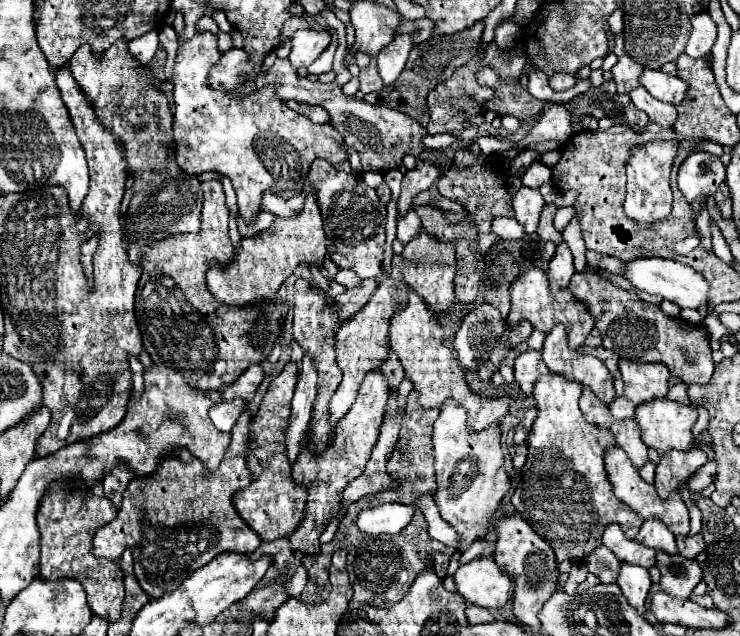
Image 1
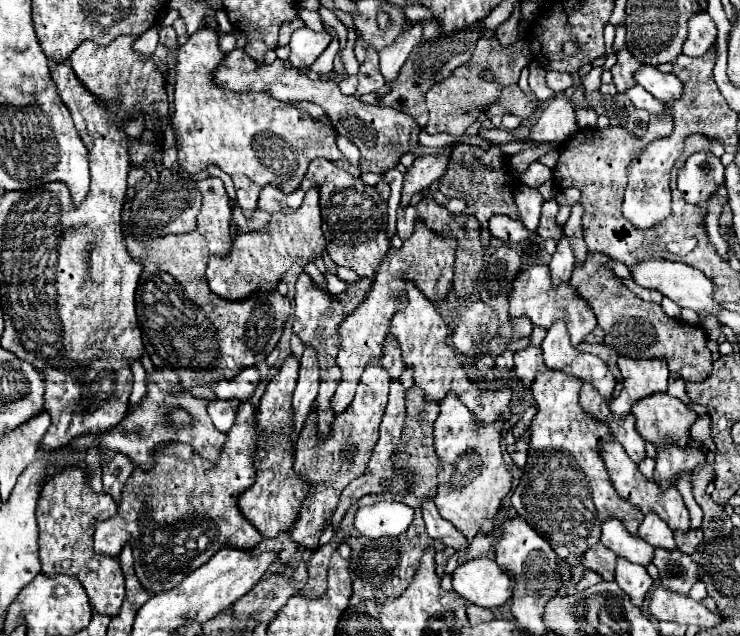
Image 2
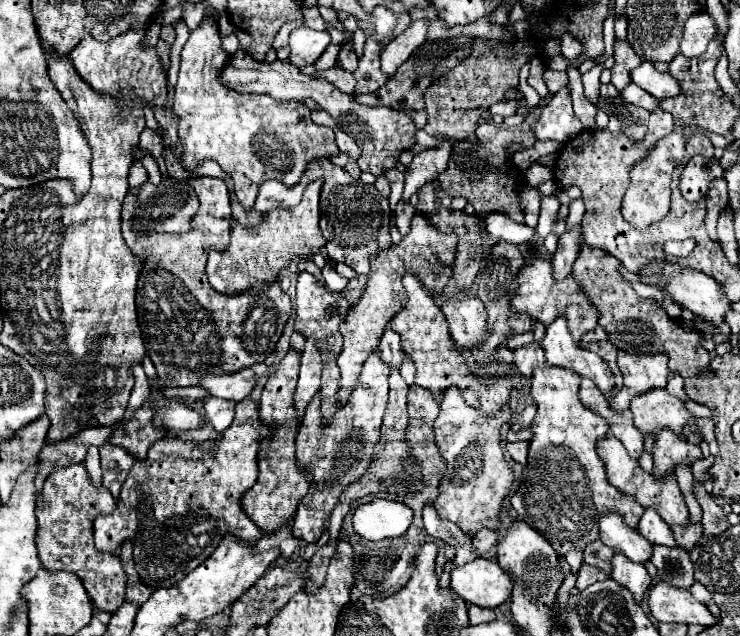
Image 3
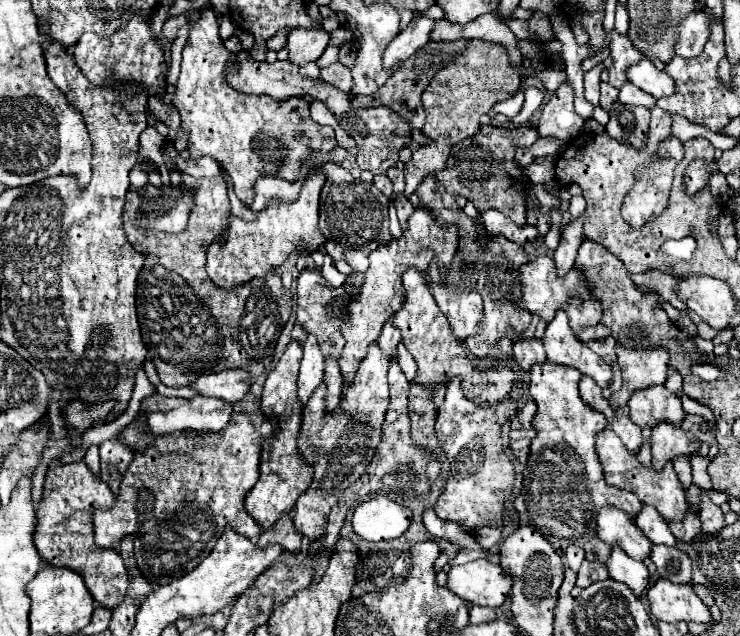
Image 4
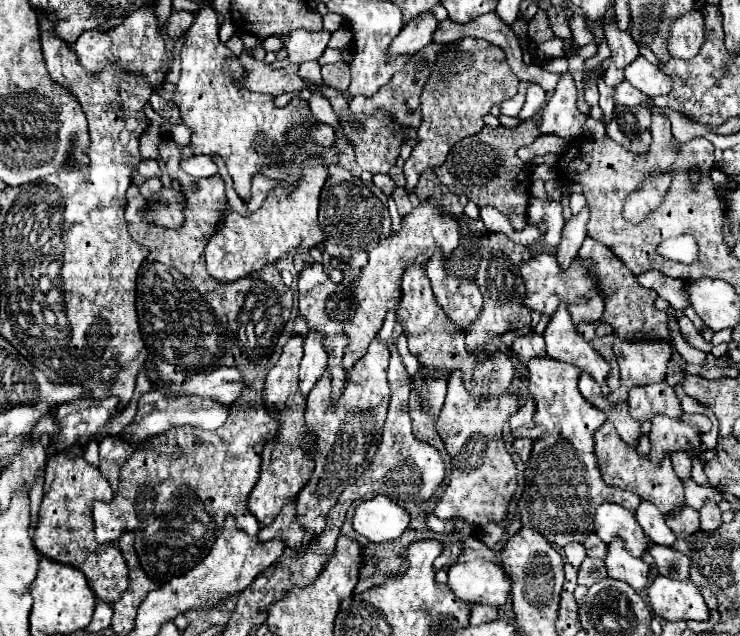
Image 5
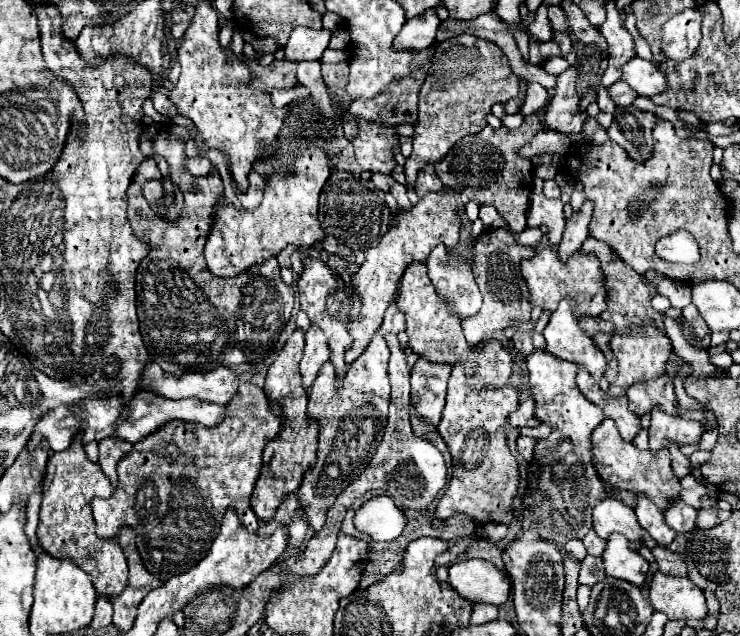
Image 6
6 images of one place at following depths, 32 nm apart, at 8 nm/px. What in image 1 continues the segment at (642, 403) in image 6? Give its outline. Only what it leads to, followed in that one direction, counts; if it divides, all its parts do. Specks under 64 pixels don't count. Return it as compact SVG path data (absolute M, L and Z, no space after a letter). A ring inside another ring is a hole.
M660 398L660 400L650 400L648 404L640 404L640 408L636 408L636 422L642 430L642 440L646 442L646 446L652 446L658 450L658 454L668 452L672 448L676 450L690 450L692 448L692 426L698 418L696 408L692 406L684 406L680 402L674 402L670 398Z

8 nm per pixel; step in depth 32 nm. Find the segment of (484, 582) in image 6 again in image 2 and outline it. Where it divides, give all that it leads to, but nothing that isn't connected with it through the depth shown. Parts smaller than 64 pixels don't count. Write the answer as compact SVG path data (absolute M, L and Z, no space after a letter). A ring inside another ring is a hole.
M474 558L452 572L454 590L482 608L502 606L512 596L512 580L490 558Z

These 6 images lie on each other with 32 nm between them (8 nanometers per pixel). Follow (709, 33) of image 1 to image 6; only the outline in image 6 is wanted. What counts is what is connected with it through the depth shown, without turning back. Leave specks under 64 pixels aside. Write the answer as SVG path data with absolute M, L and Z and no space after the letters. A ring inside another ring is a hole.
M688 8L670 16L662 28L662 52L670 60L686 60L698 48L702 38L702 12Z

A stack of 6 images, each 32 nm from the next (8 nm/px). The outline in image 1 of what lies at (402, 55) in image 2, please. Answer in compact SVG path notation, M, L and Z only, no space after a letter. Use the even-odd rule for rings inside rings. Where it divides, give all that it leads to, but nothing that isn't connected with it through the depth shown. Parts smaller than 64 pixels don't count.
M418 32L400 34L392 40L392 44L388 44L388 48L378 52L378 72L380 72L386 86L392 84L400 76L410 50L414 48L416 36L418 36Z

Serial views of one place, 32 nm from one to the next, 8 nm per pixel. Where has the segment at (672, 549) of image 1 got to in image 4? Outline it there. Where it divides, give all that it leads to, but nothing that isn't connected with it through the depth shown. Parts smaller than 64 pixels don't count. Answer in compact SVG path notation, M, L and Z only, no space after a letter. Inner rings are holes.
M642 504L642 510L636 516L636 524L642 528L644 536L652 544L664 544L664 546L674 546L676 544L676 538L672 536L666 520L650 504Z

